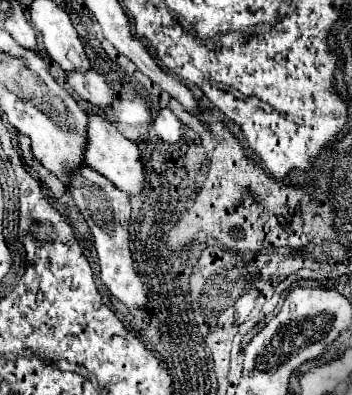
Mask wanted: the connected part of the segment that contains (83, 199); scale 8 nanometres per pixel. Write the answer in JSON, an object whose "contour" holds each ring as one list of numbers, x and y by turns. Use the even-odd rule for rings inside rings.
{"contour":[[83,165,71,177,71,195,73,195,79,211,83,213,85,221,91,227,91,233,95,239,95,249,99,255,103,283,111,291,129,289,129,293,113,293,113,297,117,297,123,305,127,305,131,309,145,309,147,307,147,289,145,289,145,283,139,277,139,273,133,265,133,259,131,259,129,227,132,208,129,195,121,193,117,187,113,187,113,183,109,183,99,173,93,173,87,165],[121,207,123,207,123,211,121,211],[113,263,115,263,115,267,113,267]]}

